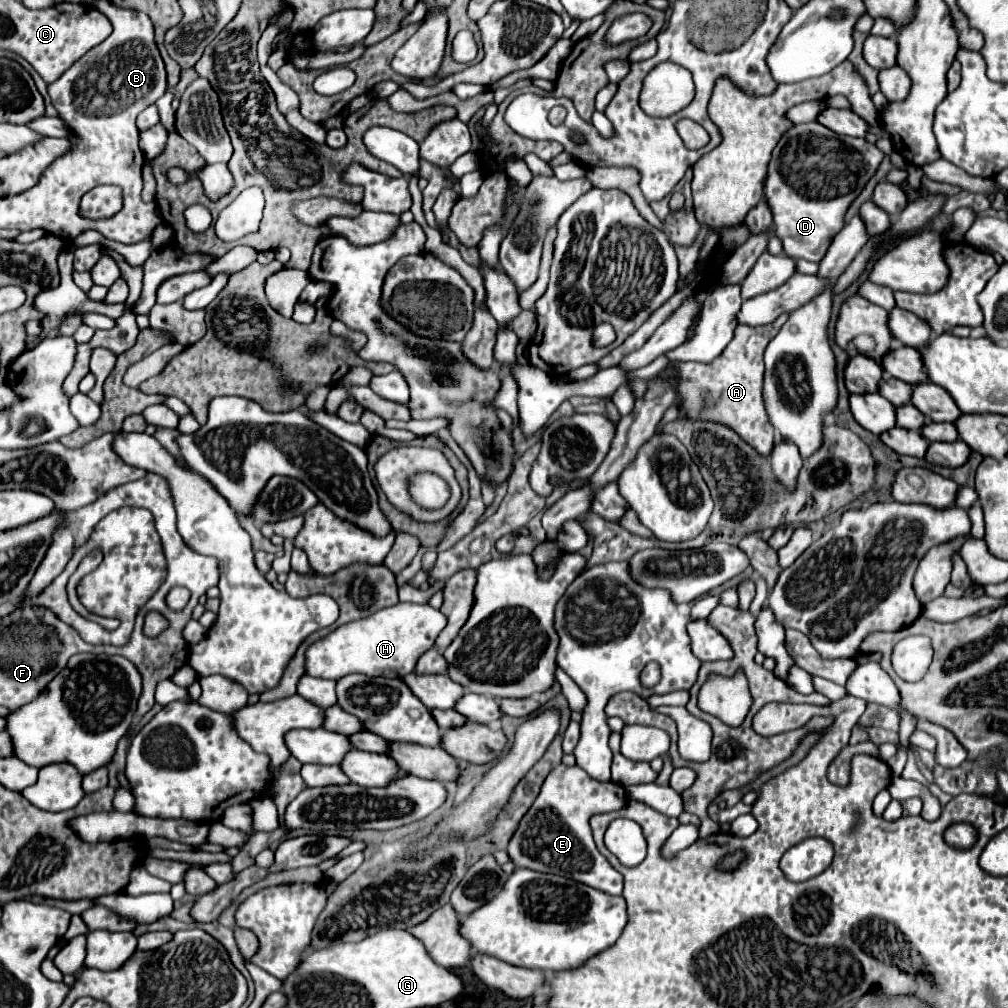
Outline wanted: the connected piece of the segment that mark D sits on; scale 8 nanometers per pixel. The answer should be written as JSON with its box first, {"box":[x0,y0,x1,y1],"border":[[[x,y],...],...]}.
{"box":[765,122,885,262],"border":[[[819,122],[797,124],[791,130],[787,130],[783,134],[783,140],[779,140],[779,144],[773,150],[767,184],[765,184],[765,200],[773,212],[775,234],[783,240],[783,252],[795,260],[803,258],[809,262],[821,262],[833,236],[845,224],[847,208],[857,198],[857,194],[861,194],[865,184],[873,178],[883,158],[885,154],[875,144],[869,144],[865,138],[845,136],[841,140]]]}

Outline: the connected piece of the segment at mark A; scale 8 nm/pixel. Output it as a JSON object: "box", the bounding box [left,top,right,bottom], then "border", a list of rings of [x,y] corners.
{"box":[667,314,789,456],"border":[[[781,314],[775,322],[767,326],[739,324],[739,328],[735,328],[735,340],[731,340],[731,344],[727,344],[719,360],[713,360],[711,364],[669,362],[667,370],[677,374],[675,406],[679,408],[679,416],[703,422],[715,420],[715,424],[723,424],[729,430],[733,430],[759,456],[771,456],[775,432],[767,424],[767,416],[763,414],[763,352],[767,344],[777,336],[779,328],[785,324],[787,318],[789,314]]]}

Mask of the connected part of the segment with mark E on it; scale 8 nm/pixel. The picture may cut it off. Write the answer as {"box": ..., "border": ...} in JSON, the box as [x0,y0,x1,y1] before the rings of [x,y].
{"box":[507,764,629,896],"border":[[[559,764],[559,768],[553,768],[545,778],[533,808],[529,808],[527,816],[523,816],[507,852],[519,868],[561,874],[611,896],[621,896],[623,876],[609,862],[605,862],[605,856],[597,850],[589,820],[603,812],[621,810],[627,800],[629,796],[621,784],[613,784],[611,780],[599,782],[577,766],[569,768]]]}

